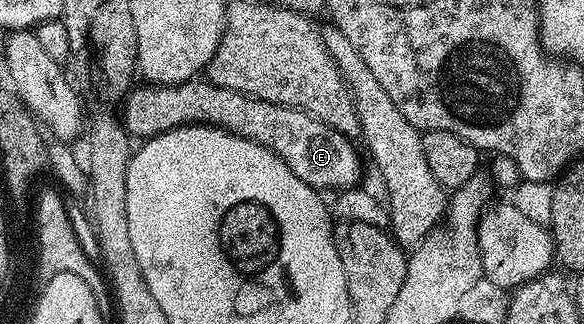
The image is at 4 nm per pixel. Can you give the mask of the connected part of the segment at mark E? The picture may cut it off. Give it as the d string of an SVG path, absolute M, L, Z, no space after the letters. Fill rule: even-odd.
M205 78L184 80L172 86L144 87L134 87L123 101L123 127L130 137L152 138L159 132L186 124L208 124L270 148L276 156L283 158L283 162L287 162L289 169L300 180L315 189L342 190L362 183L361 156L356 146L349 141L352 139L301 108L288 108L286 104L267 102L258 96L227 90L218 84L209 83Z

